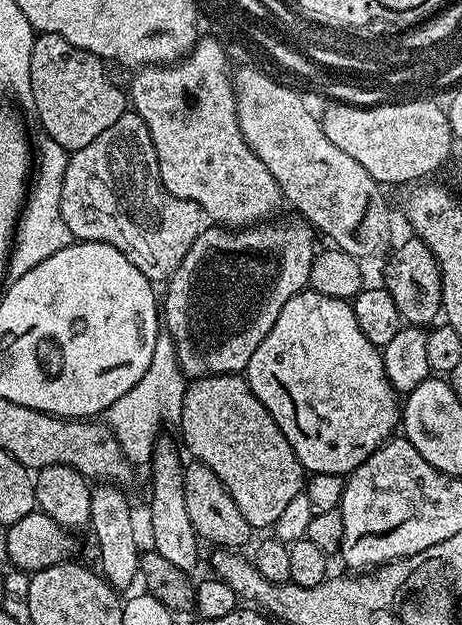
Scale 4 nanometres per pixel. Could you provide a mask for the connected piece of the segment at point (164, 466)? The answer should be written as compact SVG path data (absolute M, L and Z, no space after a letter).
M159 437L152 449L149 469L151 469L151 503L149 510L153 517L154 551L161 553L165 561L177 565L177 569L188 573L194 572L199 563L199 547L201 540L195 534L189 521L189 513L185 510L185 489L183 488L184 460L179 460L180 448L171 439Z

